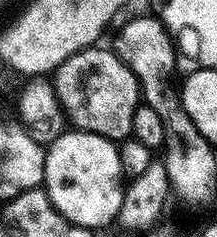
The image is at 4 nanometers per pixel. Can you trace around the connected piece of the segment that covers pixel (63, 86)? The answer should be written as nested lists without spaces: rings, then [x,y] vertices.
[[[103,45],[88,47],[69,57],[56,71],[53,72],[55,95],[68,114],[70,122],[80,131],[92,131],[101,137],[112,141],[122,141],[132,138],[135,125],[135,115],[141,106],[139,82],[137,77],[124,63],[119,60],[114,50],[103,48]]]

